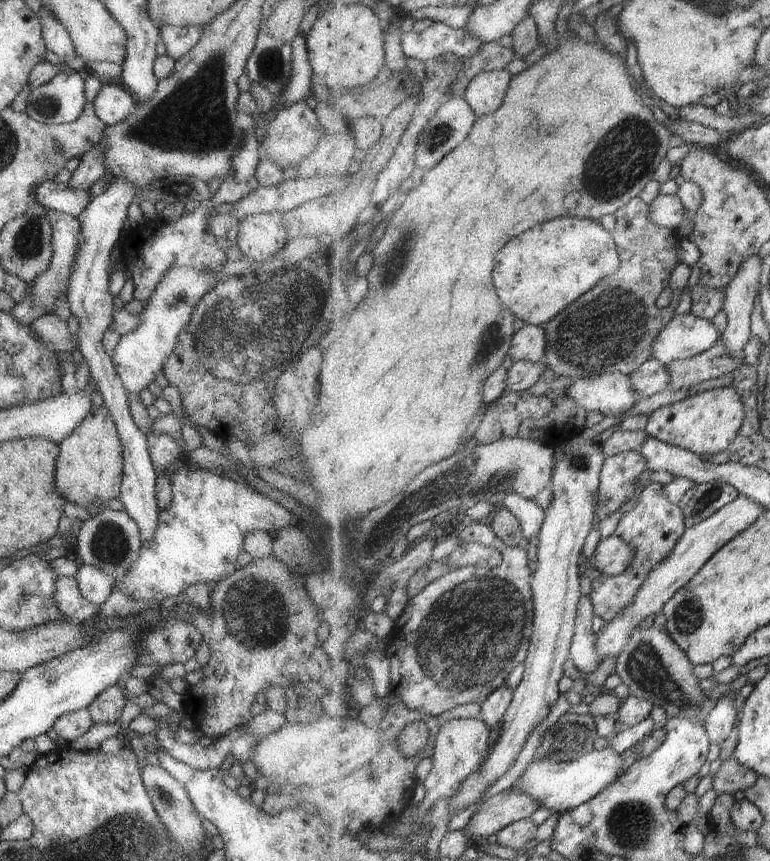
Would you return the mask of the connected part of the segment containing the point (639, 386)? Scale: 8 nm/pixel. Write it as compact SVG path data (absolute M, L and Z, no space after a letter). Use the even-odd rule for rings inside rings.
M652 358L643 363L630 377L639 399L663 392L669 388L671 382L668 367Z

